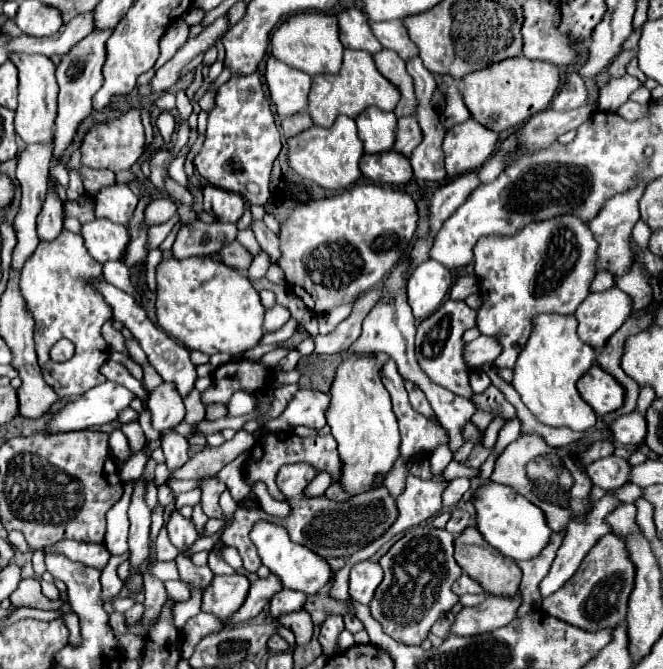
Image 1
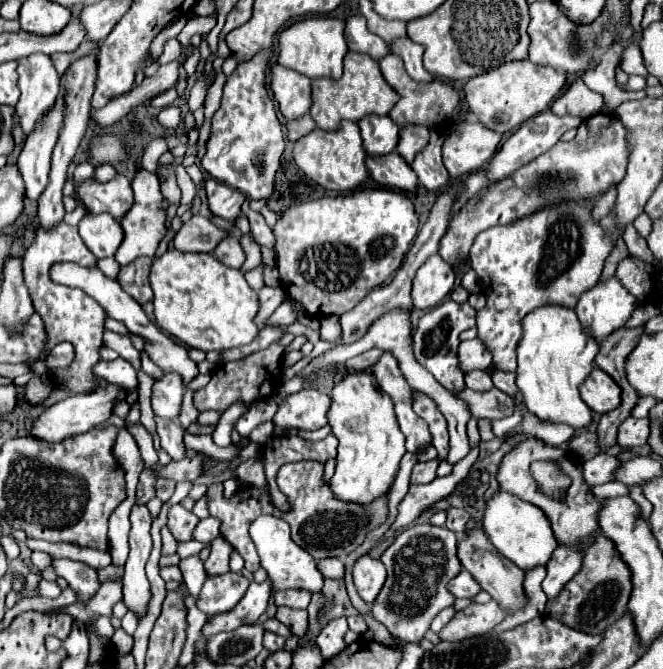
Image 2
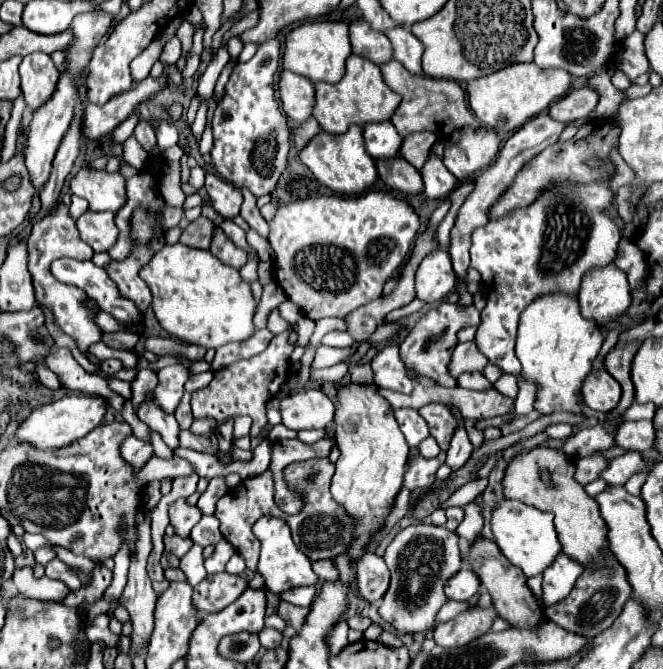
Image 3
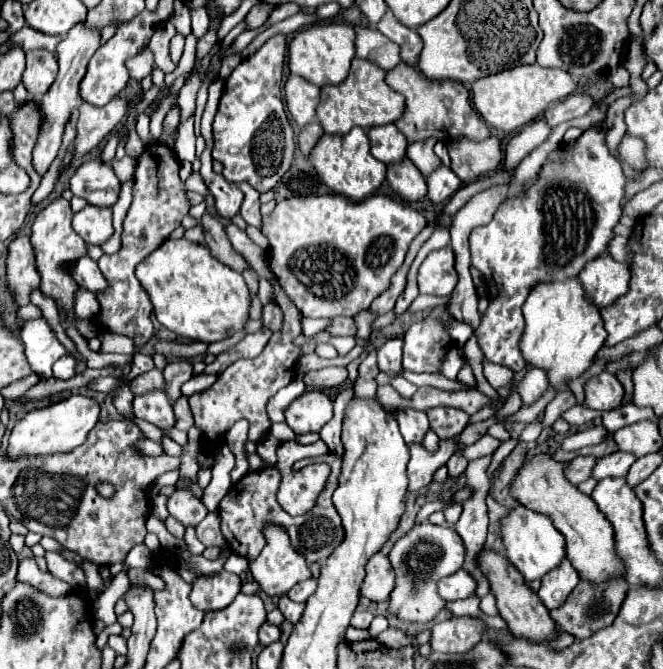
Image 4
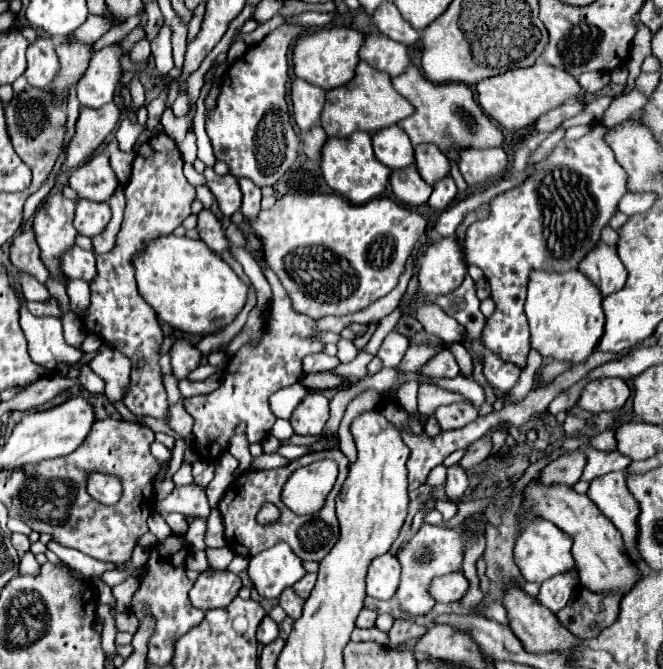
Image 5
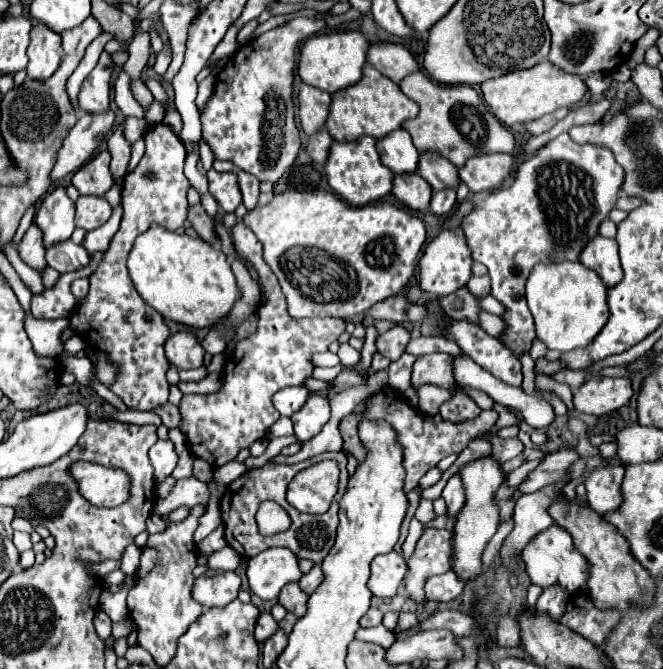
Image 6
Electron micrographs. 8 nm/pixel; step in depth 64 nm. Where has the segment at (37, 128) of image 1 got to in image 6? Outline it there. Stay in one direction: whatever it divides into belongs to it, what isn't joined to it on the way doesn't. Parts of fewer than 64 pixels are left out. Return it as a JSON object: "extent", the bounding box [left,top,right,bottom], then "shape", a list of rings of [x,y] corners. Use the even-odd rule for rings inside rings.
{"extent":[28,24,62,80],"shape":[[[34,24],[28,46],[28,76],[34,80],[50,78],[62,56],[62,38],[58,32],[46,28],[46,24]]]}

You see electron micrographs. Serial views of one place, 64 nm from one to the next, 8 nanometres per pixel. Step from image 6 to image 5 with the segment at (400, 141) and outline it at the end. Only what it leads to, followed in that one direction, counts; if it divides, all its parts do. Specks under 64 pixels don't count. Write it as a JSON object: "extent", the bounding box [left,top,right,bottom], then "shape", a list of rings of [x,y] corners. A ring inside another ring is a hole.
{"extent":[372,126,414,170],"shape":[[[398,126],[384,128],[372,136],[376,158],[392,170],[408,168],[414,164],[414,146],[406,132]]]}

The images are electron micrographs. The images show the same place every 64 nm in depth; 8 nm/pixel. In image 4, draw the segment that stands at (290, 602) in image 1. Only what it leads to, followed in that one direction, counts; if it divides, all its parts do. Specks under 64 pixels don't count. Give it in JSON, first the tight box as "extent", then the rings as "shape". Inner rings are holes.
{"extent":[288,578,316,602],"shape":[[[316,578],[304,580],[302,584],[296,584],[296,586],[288,592],[288,596],[290,596],[292,600],[296,600],[296,602],[306,602],[308,596],[310,596],[314,590],[316,590]]]}

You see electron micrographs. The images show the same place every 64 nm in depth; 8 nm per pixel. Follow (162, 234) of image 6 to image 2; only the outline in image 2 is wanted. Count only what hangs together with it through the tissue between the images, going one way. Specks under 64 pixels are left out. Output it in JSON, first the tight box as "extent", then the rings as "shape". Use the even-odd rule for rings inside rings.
{"extent":[148,248,258,352],"shape":[[[170,248],[154,258],[148,278],[154,290],[152,302],[158,326],[184,346],[220,352],[250,344],[256,338],[254,316],[258,312],[258,294],[248,286],[240,270],[226,268],[212,254]]]}

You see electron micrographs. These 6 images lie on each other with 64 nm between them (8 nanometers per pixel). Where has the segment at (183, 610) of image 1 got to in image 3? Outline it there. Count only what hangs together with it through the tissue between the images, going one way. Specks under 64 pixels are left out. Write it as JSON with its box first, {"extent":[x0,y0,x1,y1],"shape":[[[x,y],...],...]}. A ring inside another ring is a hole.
{"extent":[180,544,206,586],"shape":[[[194,544],[190,548],[190,552],[184,554],[184,558],[180,560],[180,570],[188,576],[188,582],[192,586],[198,584],[198,580],[206,578],[206,570],[204,570],[204,558],[202,558],[202,546]]]}

